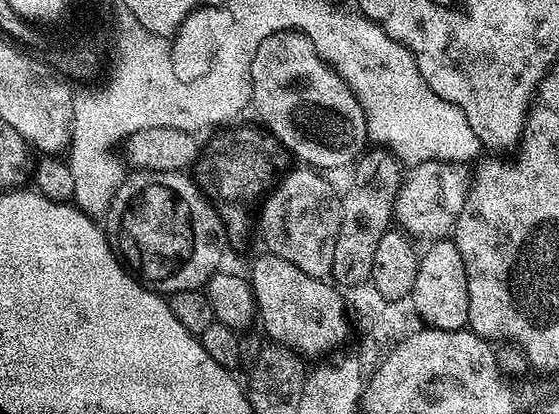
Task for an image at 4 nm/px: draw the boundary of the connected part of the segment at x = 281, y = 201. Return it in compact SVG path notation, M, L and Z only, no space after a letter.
M299 169L303 170L284 173L275 189L262 199L263 211L257 214L257 230L263 233L267 245L264 247L270 253L289 260L289 264L297 264L309 276L327 280L332 277L333 248L342 228L341 194L323 179L326 177L318 169Z

